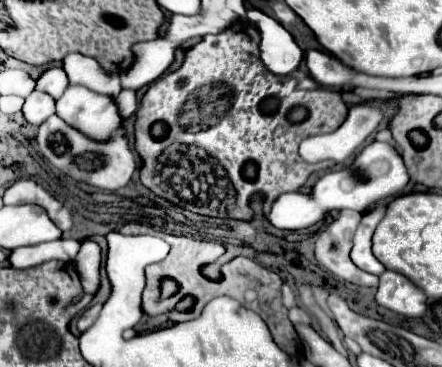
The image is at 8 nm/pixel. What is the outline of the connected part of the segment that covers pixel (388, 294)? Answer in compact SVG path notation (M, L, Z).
M386 270L380 274L376 302L406 318L420 318L426 312L426 296L406 276Z

